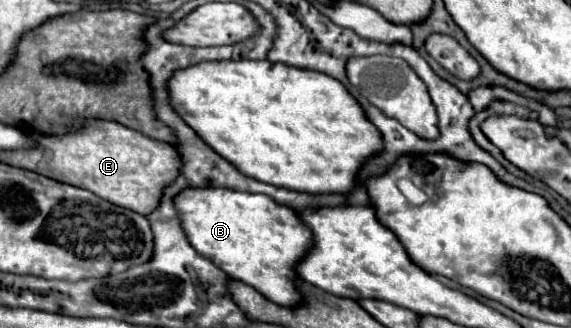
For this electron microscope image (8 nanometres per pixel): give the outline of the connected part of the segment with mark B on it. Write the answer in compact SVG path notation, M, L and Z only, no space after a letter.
M187 187L173 197L173 205L177 209L177 219L187 241L199 255L213 261L229 277L251 285L273 303L293 307L301 301L301 295L295 291L295 285L293 285L293 279L295 279L293 265L309 249L311 233L297 219L291 207L281 205L261 193L245 193L245 191L227 189L227 187Z

